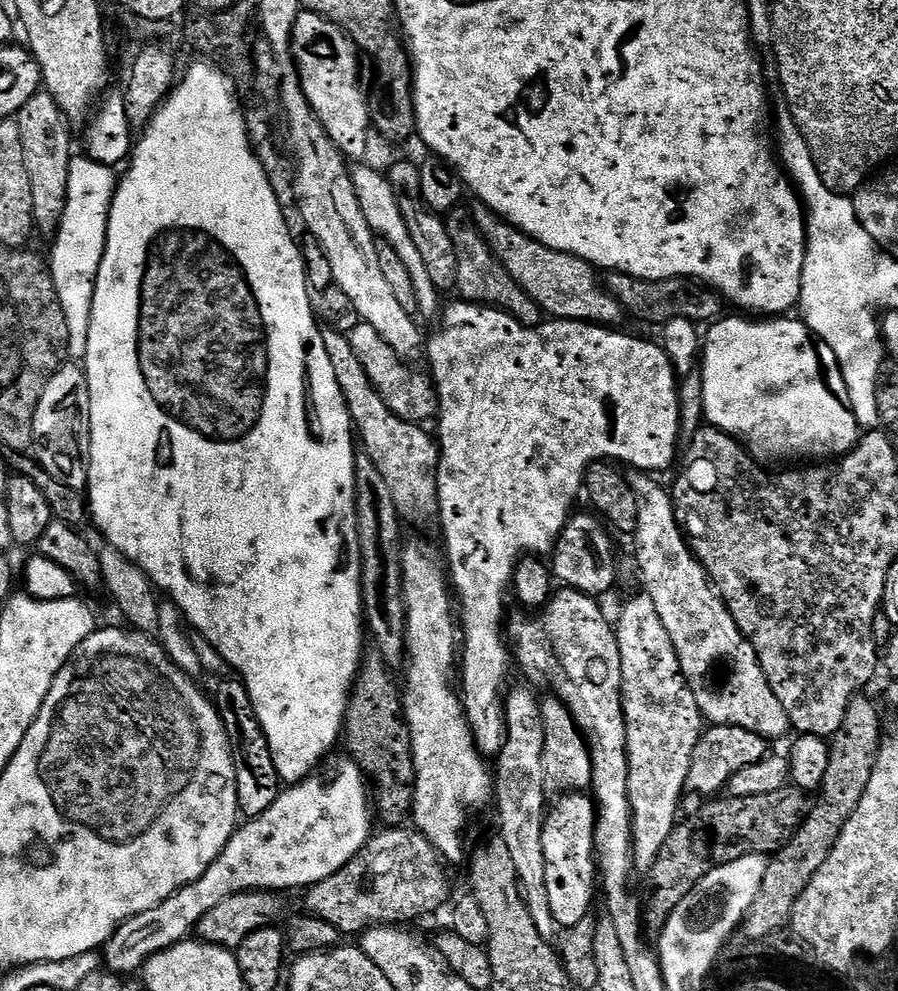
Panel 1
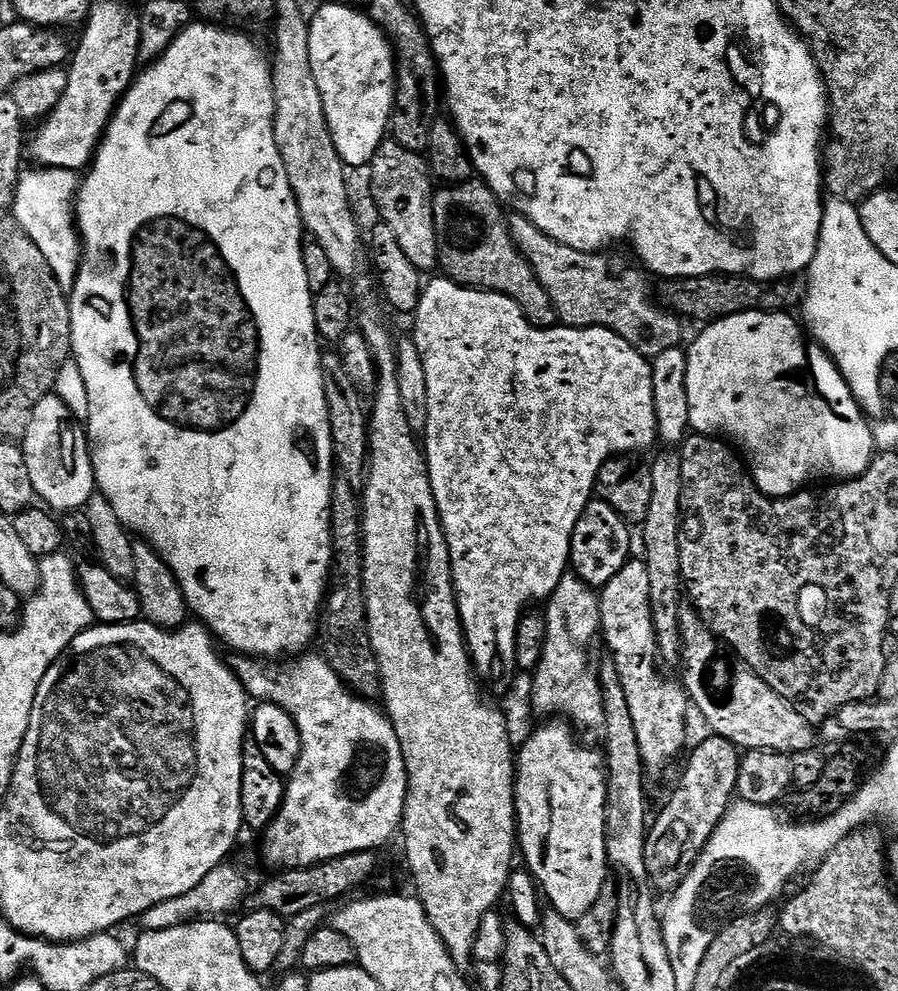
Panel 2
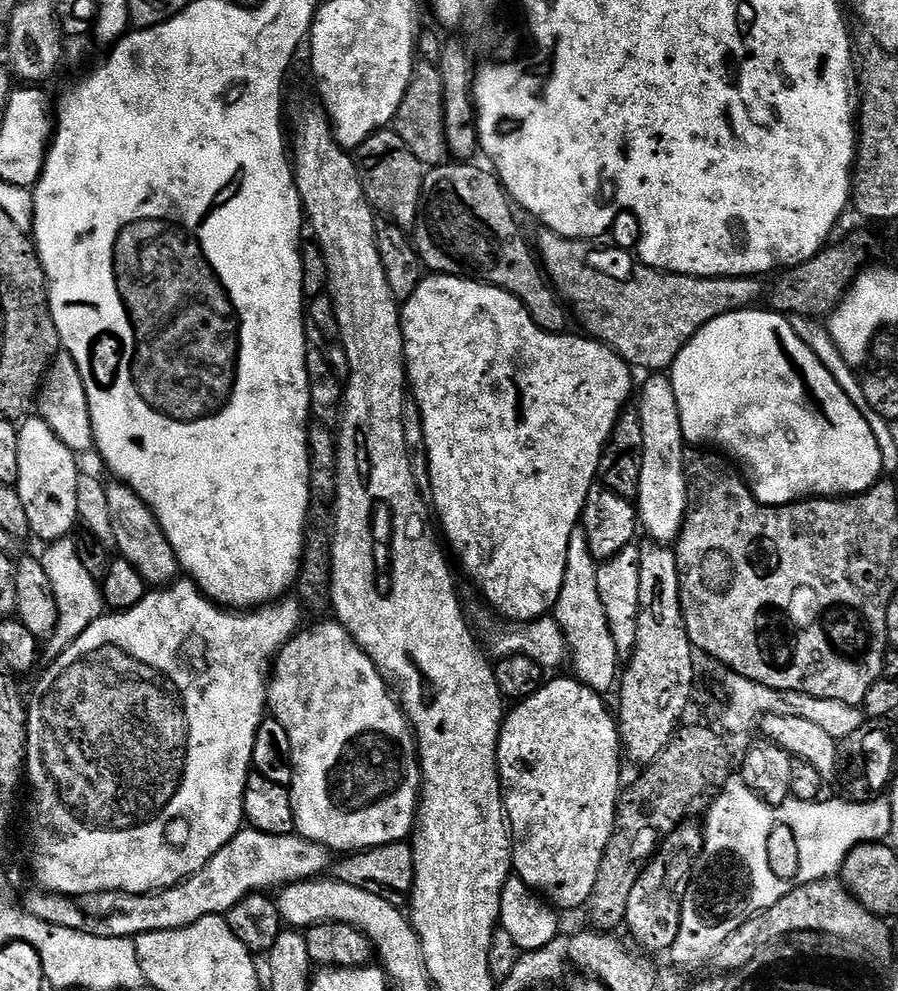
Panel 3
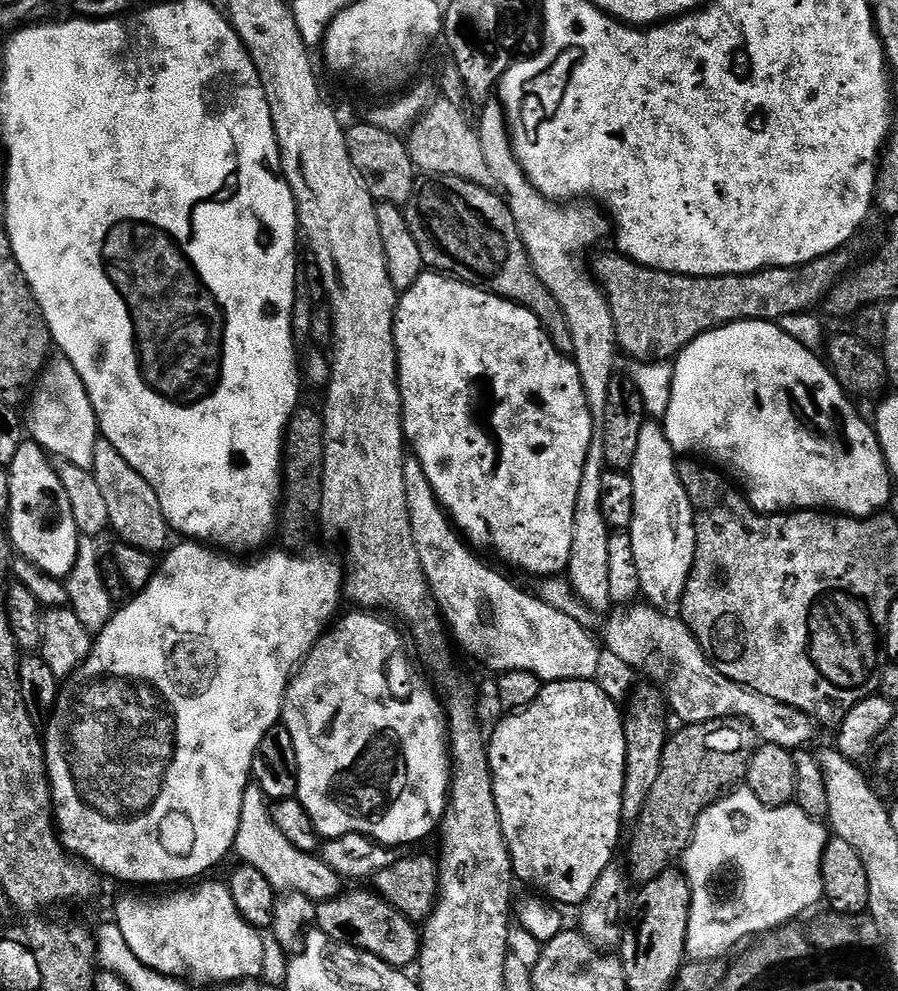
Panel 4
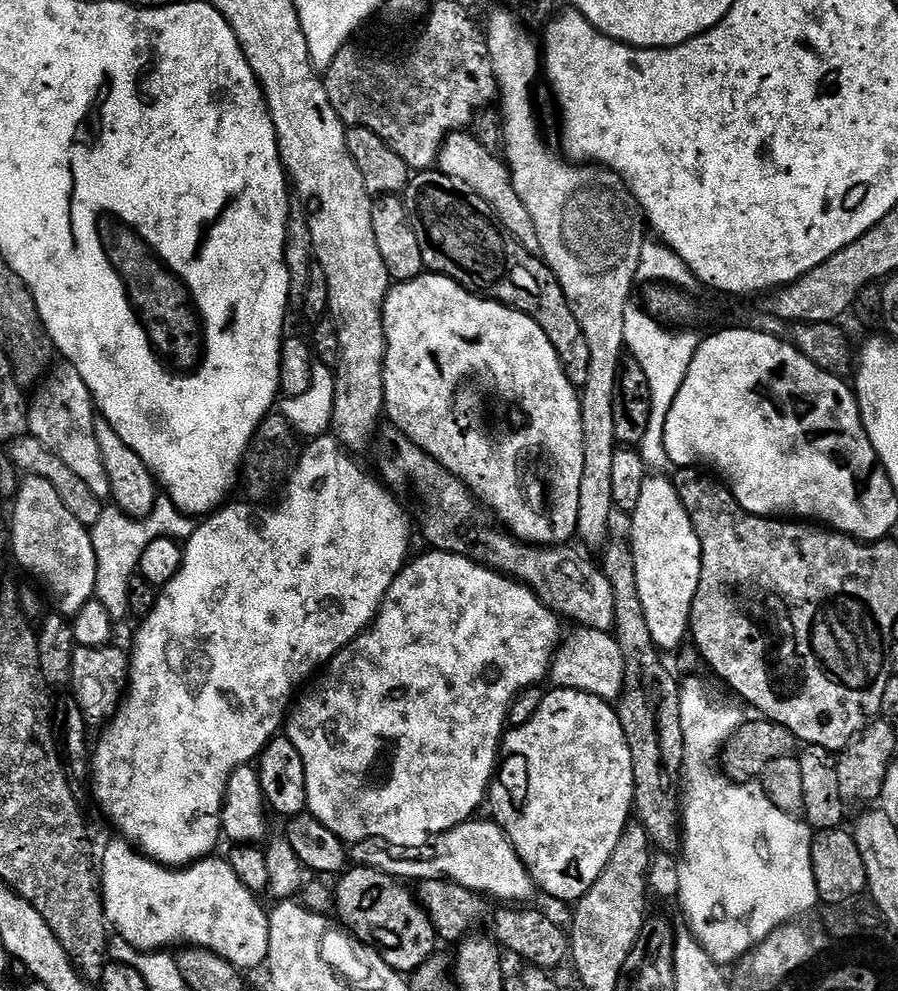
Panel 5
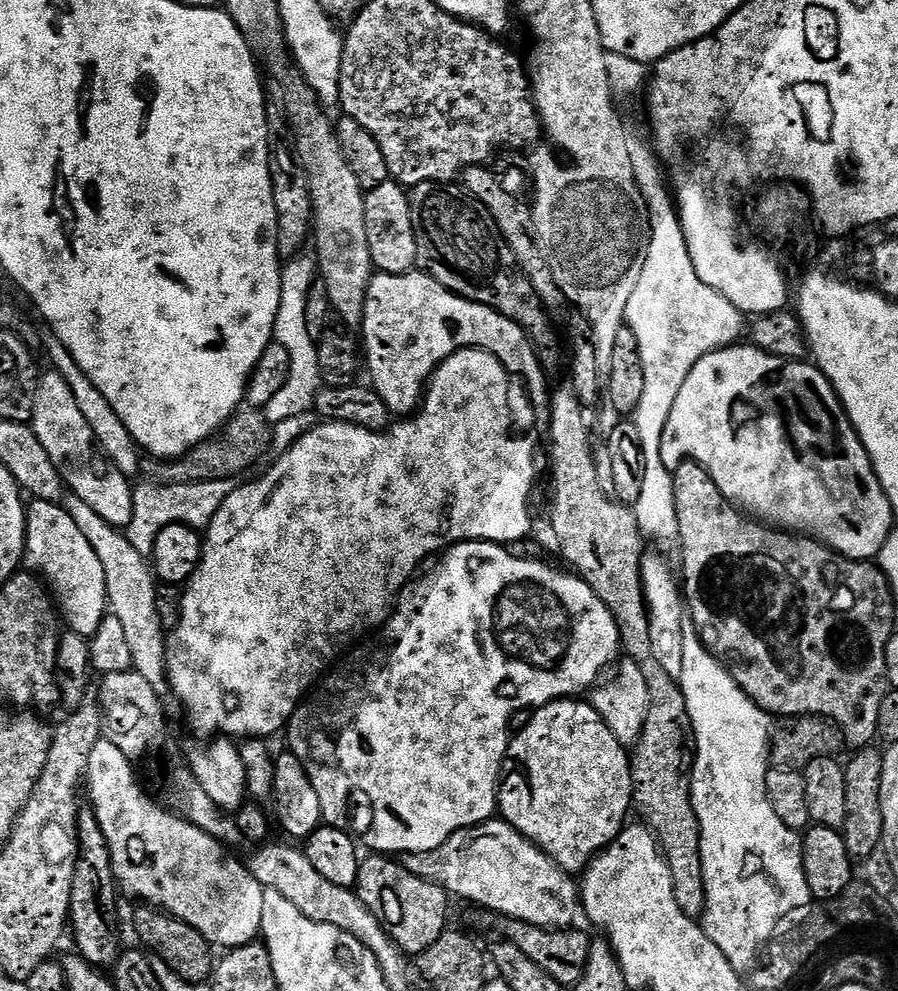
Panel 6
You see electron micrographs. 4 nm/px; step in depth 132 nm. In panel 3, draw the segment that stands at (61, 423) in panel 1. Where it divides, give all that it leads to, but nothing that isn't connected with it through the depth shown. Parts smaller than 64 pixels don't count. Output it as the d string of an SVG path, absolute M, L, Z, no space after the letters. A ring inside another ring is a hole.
M40 416L23 421L19 433L19 478L16 489L26 506L29 529L44 542L67 539L81 519L78 480L82 470L78 468L77 455Z

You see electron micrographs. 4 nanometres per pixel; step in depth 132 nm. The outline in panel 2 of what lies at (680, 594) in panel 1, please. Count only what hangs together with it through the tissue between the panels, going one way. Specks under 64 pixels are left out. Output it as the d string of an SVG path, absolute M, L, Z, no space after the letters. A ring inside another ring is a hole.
M684 610L680 613L680 643L682 645L682 665L684 678L682 685L688 693L688 699L695 711L704 715L711 731L717 736L726 738L741 750L764 748L768 752L791 754L810 750L817 743L817 729L798 710L789 706L779 694L754 670L743 662L736 662L732 668L732 677L728 680L728 689L723 692L724 684L720 680L712 681L716 676L716 667L720 664L722 644L712 631L704 625L700 613L695 610Z

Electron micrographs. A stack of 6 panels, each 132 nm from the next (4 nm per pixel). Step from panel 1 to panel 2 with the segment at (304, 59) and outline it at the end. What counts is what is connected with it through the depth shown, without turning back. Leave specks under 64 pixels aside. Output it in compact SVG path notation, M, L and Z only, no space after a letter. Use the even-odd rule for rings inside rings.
M344 2L322 5L313 16L311 14L308 28L310 65L321 91L322 106L325 107L326 122L334 146L341 156L341 162L349 169L367 169L376 156L378 146L389 135L392 109L396 107L396 58L392 41L366 13L350 8Z

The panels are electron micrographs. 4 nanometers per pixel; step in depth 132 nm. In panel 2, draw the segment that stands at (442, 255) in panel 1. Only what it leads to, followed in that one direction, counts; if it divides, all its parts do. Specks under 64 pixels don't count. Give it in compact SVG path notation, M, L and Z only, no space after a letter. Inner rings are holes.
M385 139L378 146L370 165L372 172L372 200L380 211L379 219L398 238L398 246L406 258L422 274L437 271L440 263L438 254L438 230L434 226L434 177L427 159L419 152L406 150L397 140Z

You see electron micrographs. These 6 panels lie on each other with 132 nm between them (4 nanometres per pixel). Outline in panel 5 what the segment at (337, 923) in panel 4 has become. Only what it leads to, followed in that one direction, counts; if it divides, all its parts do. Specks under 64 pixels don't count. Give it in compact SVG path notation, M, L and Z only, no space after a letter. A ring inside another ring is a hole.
M352 866L334 884L334 916L357 937L359 943L382 950L384 960L396 972L411 974L437 951L438 933L419 899L407 892L395 876L373 868Z

